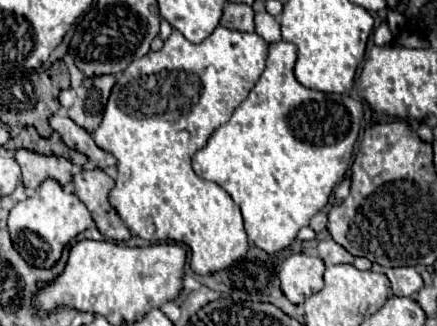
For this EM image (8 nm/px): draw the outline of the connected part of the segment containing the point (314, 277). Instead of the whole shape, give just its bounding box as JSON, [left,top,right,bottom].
[279,253,325,305]

